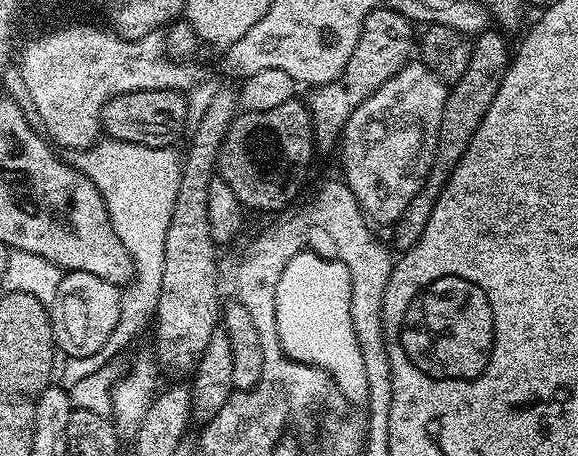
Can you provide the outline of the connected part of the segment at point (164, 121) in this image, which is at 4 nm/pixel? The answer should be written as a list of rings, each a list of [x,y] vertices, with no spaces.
[[[155,89],[154,91],[130,91],[111,97],[100,116],[103,132],[111,140],[122,143],[138,143],[142,147],[175,146],[180,132],[187,126],[187,103],[185,94],[174,89]]]

